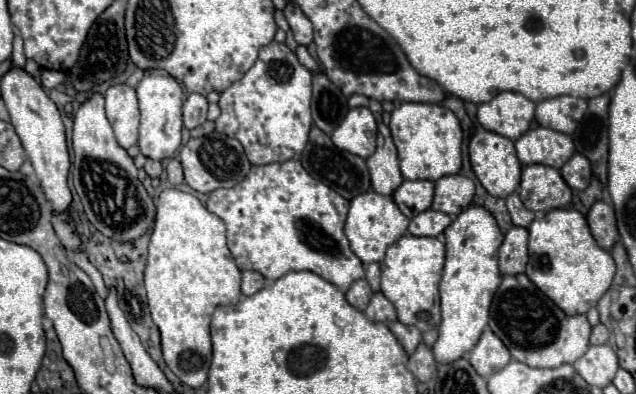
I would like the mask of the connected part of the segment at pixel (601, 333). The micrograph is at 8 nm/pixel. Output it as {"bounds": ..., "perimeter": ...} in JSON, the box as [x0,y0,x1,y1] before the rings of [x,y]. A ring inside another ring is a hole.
{"bounds":[590,324,608,344],"perimeter":[[[598,324],[592,328],[592,336],[590,336],[590,344],[606,344],[608,342],[608,328],[604,324]]]}

